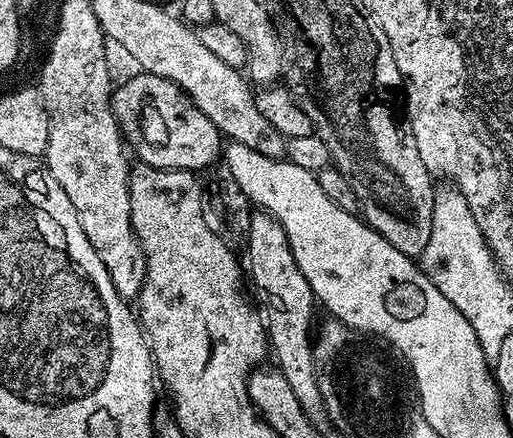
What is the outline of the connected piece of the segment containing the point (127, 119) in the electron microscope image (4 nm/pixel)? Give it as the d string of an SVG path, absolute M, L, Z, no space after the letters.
M137 72L111 94L113 114L121 125L128 149L137 153L136 161L157 170L191 170L201 172L208 162L222 157L223 135L215 124L199 112L184 90L171 80Z

